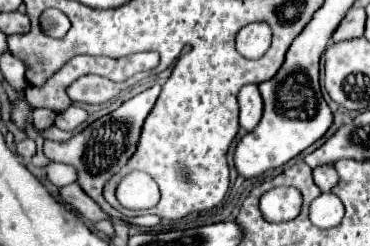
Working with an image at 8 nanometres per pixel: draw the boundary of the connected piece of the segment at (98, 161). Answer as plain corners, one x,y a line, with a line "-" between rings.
154,85
154,87
146,89
144,93
132,97
124,105
120,105
116,111
96,119
84,131
76,133
72,139
68,139
68,141
50,141
50,139
46,139
44,141
44,155
50,161
60,161
60,163
72,165
76,169
76,173
78,173
76,183
84,189
84,193
88,197
92,197
100,205
100,209
104,213
108,213
110,217
122,219
122,221
126,221
130,225
140,225
140,227
154,227
154,225
160,223
160,219
156,215
154,217
124,217
124,215
120,215
116,209
112,209
104,201
102,189
120,171
120,167
124,167
130,161
130,157
136,153
138,139
140,139
140,133
142,133
142,125
144,125
144,121
146,121
146,117
150,113
150,109
154,107
158,95
160,95
160,85

